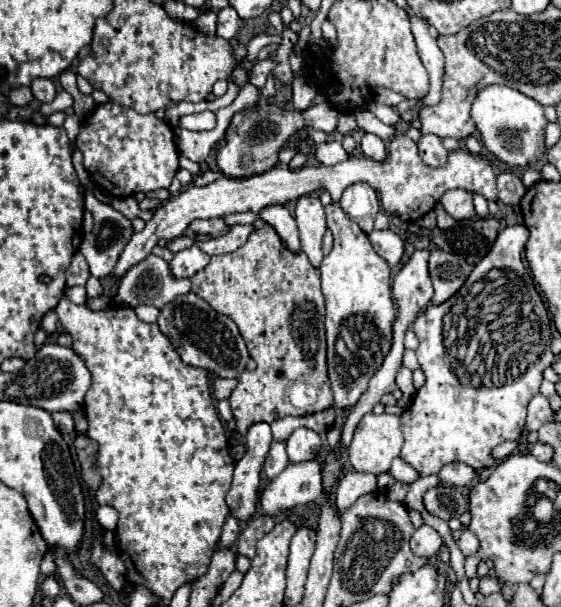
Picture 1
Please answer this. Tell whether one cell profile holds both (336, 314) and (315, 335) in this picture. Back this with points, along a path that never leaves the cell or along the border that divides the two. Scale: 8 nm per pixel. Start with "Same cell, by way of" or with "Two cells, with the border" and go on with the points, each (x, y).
Two cells, with the border (320, 271), (320, 281), (326, 306), (324, 319), (326, 343), (328, 346), (326, 359), (328, 377), (331, 381), (331, 390), (334, 396), (333, 406)

